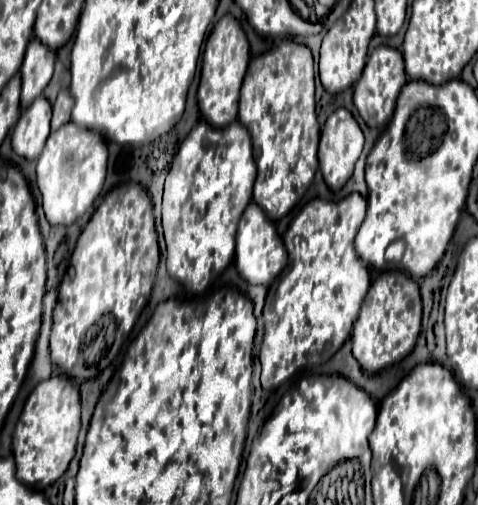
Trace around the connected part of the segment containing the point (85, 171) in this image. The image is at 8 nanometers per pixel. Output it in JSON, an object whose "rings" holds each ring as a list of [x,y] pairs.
{"rings":[[[66,123],[62,129],[50,133],[36,165],[38,189],[42,193],[44,213],[50,225],[70,225],[84,215],[88,207],[92,207],[104,185],[106,161],[108,149],[100,133],[76,127],[74,123]]]}

